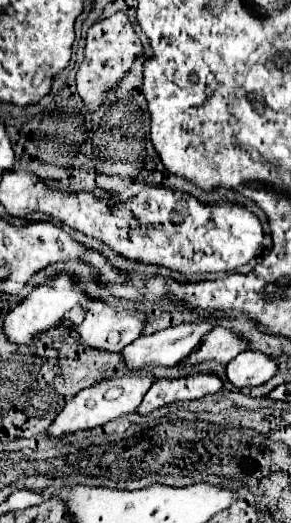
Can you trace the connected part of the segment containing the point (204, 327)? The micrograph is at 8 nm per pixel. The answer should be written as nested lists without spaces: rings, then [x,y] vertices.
[[[209,322],[199,324],[179,324],[151,336],[139,336],[129,346],[121,350],[123,366],[131,372],[141,370],[143,366],[175,366],[183,356],[195,350],[201,336],[213,330]]]

